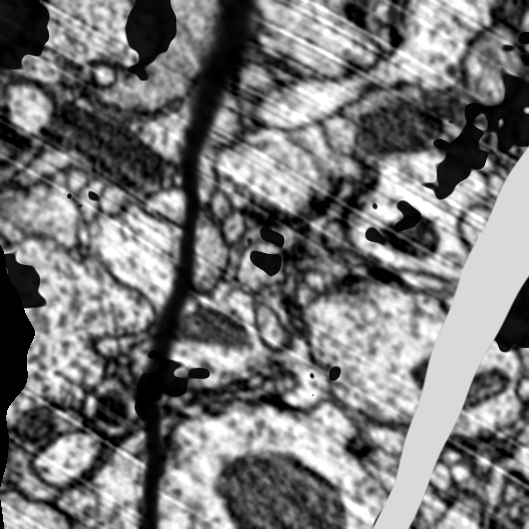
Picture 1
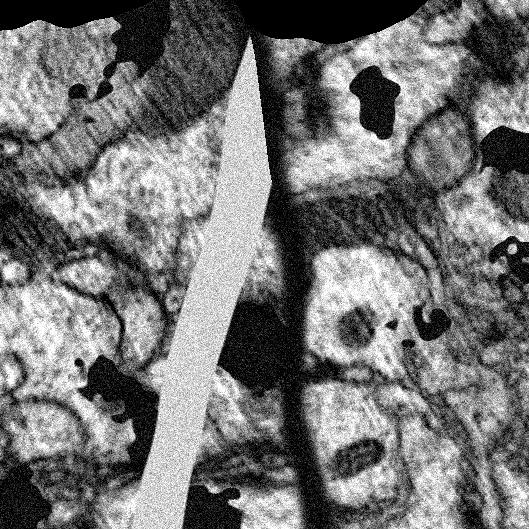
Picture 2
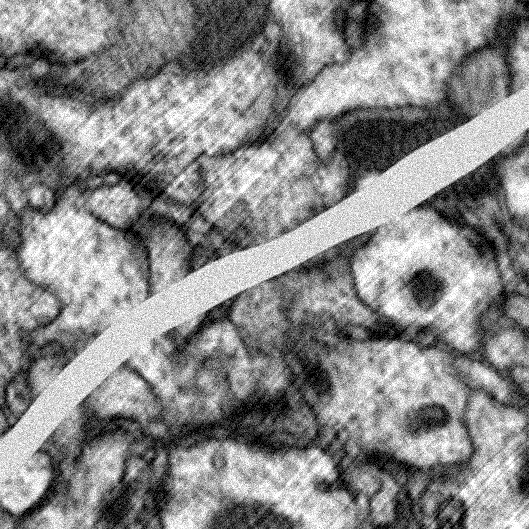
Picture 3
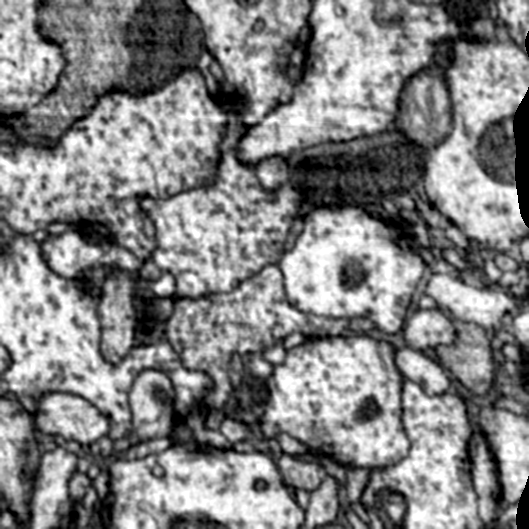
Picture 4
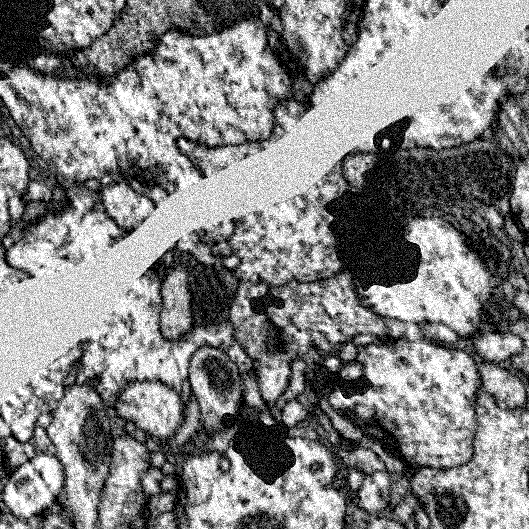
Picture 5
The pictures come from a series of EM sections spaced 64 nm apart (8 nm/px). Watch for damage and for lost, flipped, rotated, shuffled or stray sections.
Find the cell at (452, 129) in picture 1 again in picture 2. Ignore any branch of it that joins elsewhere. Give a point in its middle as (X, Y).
(406, 247)

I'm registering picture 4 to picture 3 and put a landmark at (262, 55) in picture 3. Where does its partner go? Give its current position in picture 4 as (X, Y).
(199, 92)

